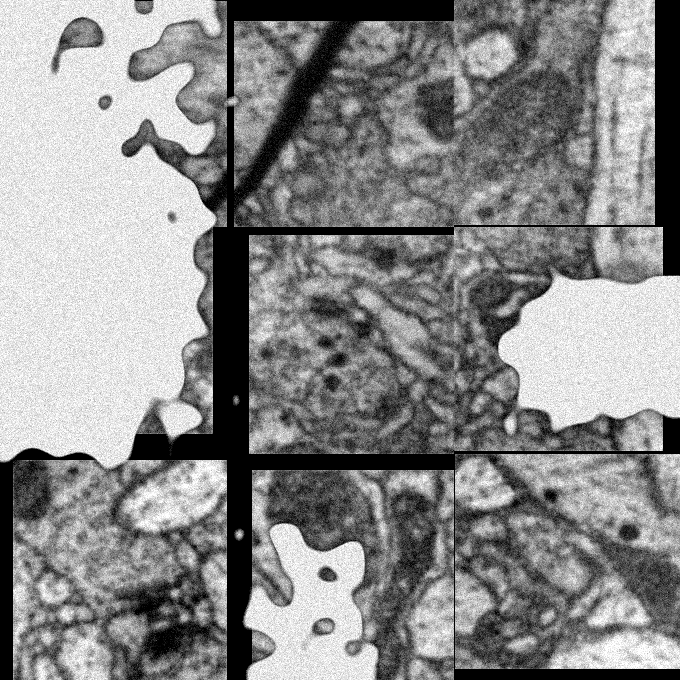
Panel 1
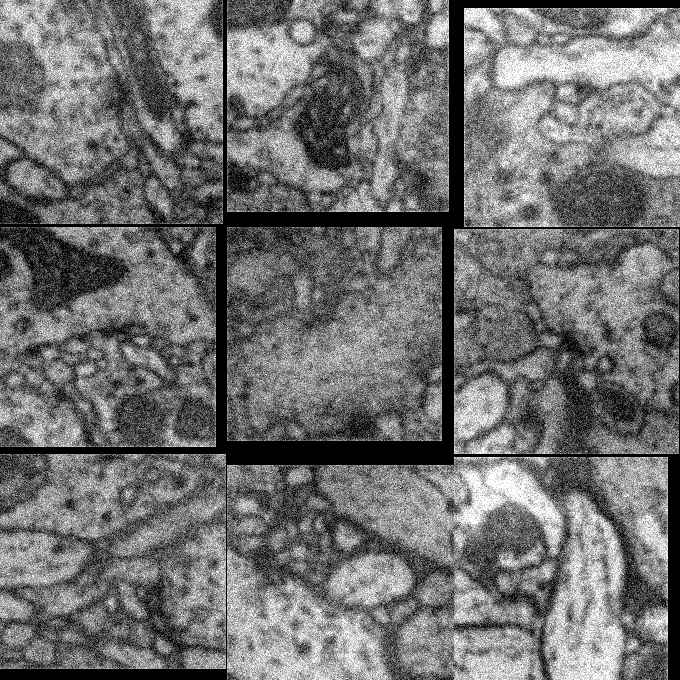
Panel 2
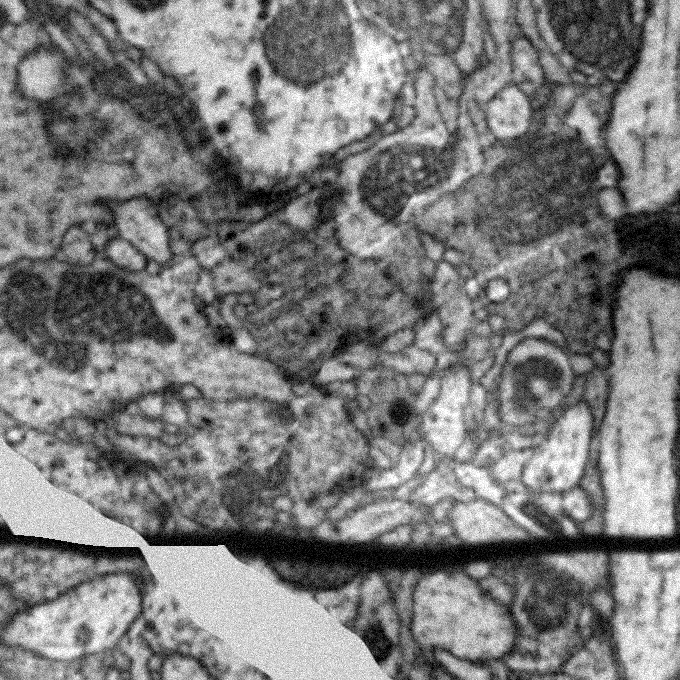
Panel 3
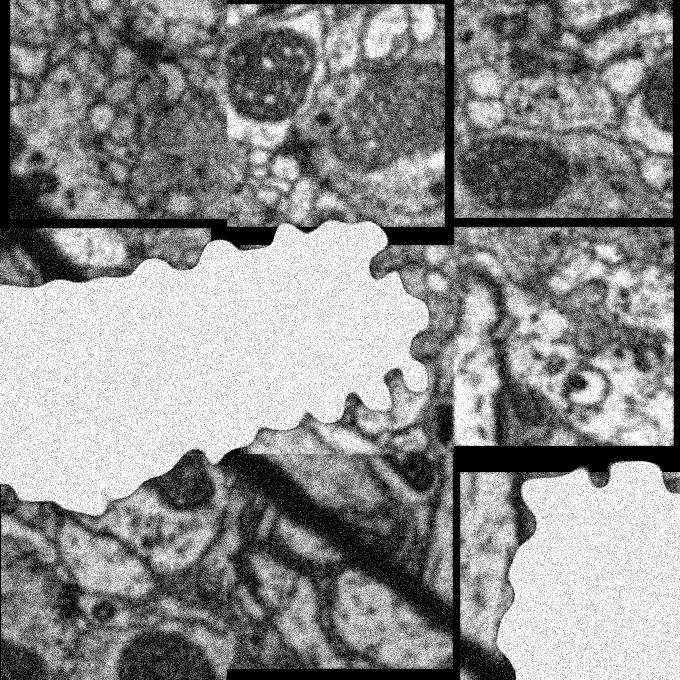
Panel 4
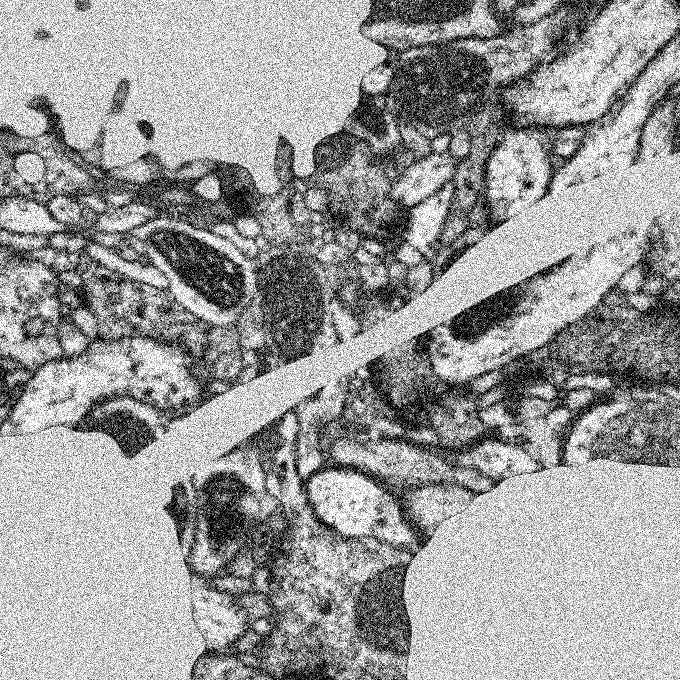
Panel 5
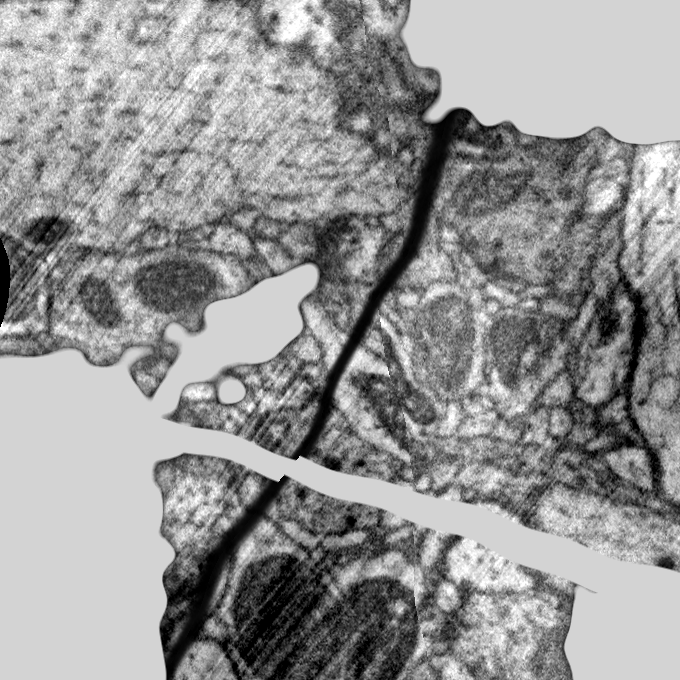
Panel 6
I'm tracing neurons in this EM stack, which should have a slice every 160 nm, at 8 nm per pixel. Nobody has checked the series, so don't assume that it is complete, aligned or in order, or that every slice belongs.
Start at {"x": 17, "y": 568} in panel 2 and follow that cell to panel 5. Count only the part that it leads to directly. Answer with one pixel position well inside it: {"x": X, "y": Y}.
{"x": 57, "y": 399}

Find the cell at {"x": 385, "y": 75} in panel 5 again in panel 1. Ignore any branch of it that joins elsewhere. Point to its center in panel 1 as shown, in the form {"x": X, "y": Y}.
{"x": 490, "y": 57}

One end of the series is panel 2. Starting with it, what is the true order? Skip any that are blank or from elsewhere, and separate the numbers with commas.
2, 4, 3, 1, 6, 5

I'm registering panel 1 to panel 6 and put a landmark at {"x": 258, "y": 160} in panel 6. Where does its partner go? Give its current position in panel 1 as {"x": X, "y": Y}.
{"x": 256, "y": 123}

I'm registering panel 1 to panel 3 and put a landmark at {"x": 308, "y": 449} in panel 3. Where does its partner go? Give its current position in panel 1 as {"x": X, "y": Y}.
{"x": 331, "y": 368}

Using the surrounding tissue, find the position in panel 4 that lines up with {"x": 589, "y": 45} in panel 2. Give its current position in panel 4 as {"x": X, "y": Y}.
{"x": 529, "y": 17}

